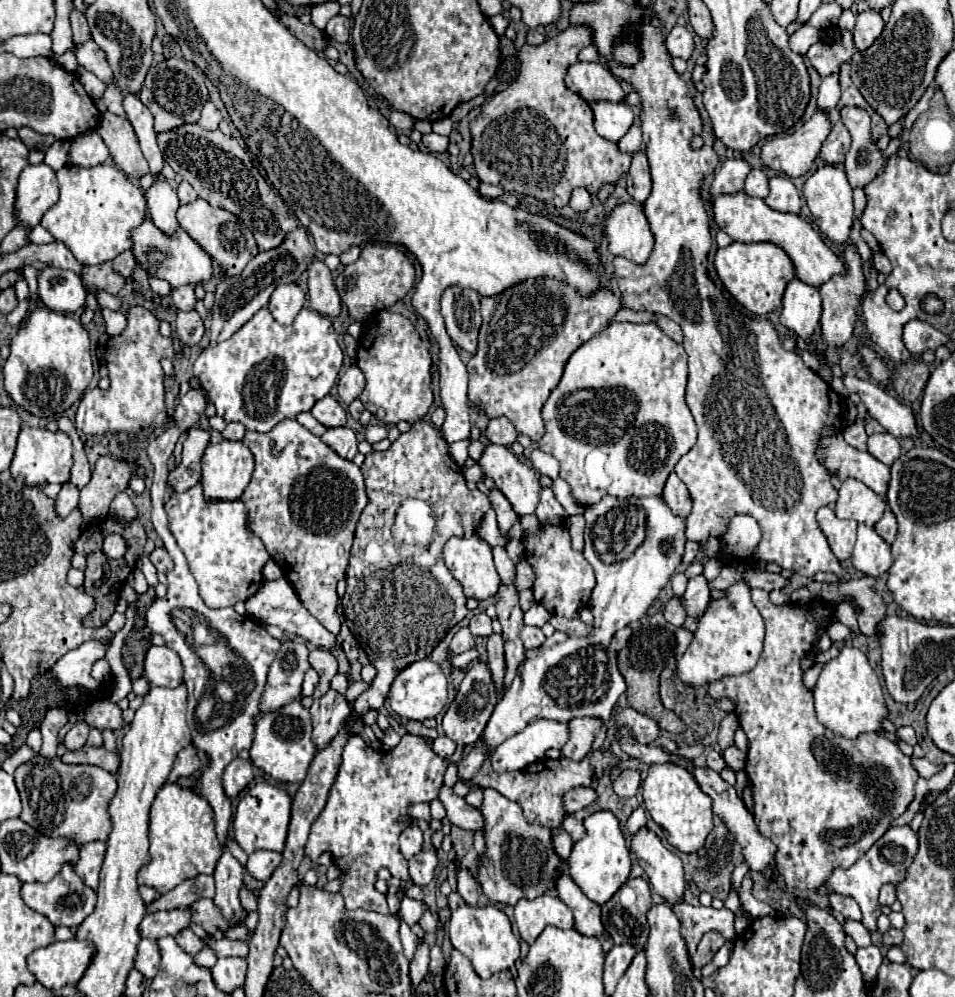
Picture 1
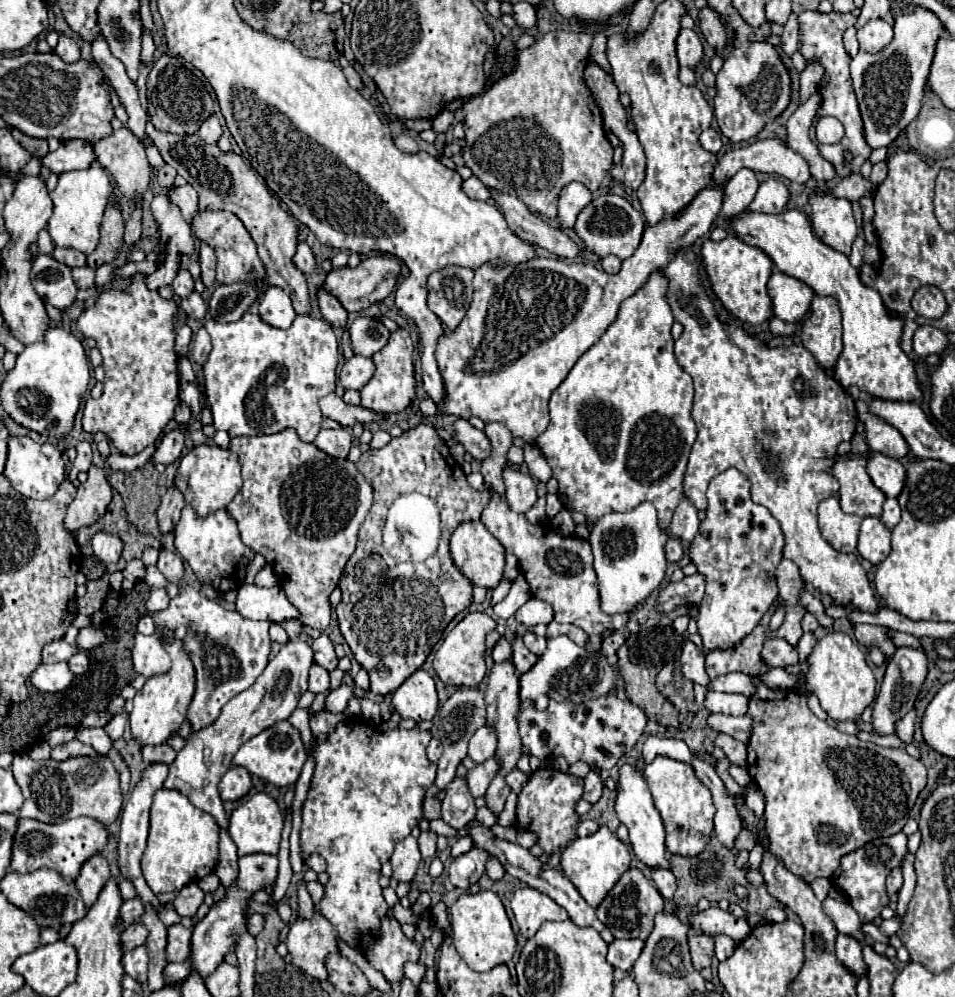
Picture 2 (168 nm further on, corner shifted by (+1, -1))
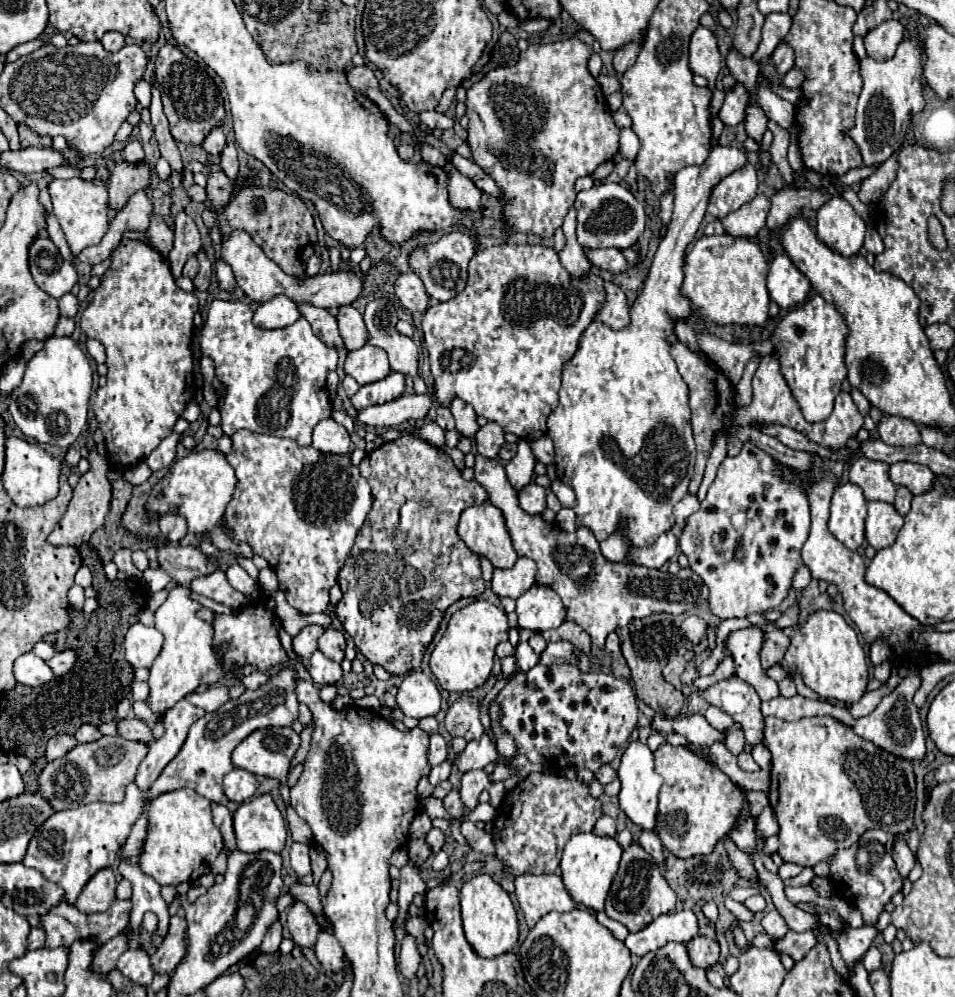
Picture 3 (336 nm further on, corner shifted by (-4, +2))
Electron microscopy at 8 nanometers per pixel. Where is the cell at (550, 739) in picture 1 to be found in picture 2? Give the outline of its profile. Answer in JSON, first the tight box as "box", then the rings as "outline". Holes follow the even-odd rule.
{"box":[467,755,501,797],"outline":[[[495,755],[491,759],[479,763],[473,771],[469,771],[467,773],[467,785],[469,785],[471,795],[473,797],[483,797],[491,779],[495,779],[495,775],[499,771],[501,771],[501,763],[499,763],[499,757],[495,757]]]}

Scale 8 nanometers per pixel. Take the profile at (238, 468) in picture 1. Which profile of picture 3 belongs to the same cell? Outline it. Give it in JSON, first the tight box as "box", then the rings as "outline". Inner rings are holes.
{"box":[146,450,236,534],"outline":[[[202,450],[190,452],[186,458],[176,460],[170,472],[152,488],[150,498],[146,500],[146,516],[148,522],[158,520],[164,514],[180,514],[188,522],[188,530],[192,534],[204,534],[214,528],[222,518],[224,510],[232,498],[236,486],[236,476],[226,456],[218,450]]]}

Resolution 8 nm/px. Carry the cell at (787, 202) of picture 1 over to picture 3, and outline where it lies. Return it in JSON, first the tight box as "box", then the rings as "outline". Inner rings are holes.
{"box":[720,196,770,238],"outline":[[[756,196],[748,204],[740,206],[736,212],[730,212],[720,222],[726,234],[736,238],[754,238],[760,228],[764,228],[770,200],[766,196]]]}

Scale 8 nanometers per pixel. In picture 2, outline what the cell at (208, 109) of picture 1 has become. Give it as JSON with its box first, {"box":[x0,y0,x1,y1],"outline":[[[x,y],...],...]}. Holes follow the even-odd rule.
{"box":[199,113,223,145],"outline":[[[215,113],[209,115],[209,117],[203,121],[203,125],[199,127],[201,139],[203,139],[205,143],[211,143],[211,145],[215,145],[215,143],[219,141],[221,133],[223,133],[223,131],[221,131],[221,123],[219,123],[219,119],[217,119]]]}

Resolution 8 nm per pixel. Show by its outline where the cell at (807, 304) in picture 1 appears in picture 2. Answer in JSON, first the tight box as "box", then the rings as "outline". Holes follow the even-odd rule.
{"box":[769,269,813,323],"outline":[[[775,269],[773,277],[769,279],[769,295],[777,319],[787,323],[801,323],[811,309],[813,289],[803,281]]]}

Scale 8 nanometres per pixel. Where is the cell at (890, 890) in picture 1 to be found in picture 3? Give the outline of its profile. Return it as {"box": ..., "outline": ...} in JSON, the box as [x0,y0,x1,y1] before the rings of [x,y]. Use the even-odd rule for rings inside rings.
{"box":[892,836,916,876],"outline":[[[896,836],[896,840],[894,840],[892,858],[894,858],[894,862],[896,862],[896,866],[898,866],[898,872],[900,872],[902,876],[908,876],[910,870],[914,868],[914,864],[916,864],[916,856],[914,856],[914,852],[908,848],[908,844],[906,844],[906,840],[904,840],[902,836]]]}

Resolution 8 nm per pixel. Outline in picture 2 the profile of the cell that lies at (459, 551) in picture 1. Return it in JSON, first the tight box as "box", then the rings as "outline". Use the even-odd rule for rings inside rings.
{"box":[451,521,505,589],"outline":[[[471,521],[471,523],[463,523],[459,525],[453,535],[451,535],[451,559],[455,563],[455,567],[477,587],[485,587],[485,589],[495,589],[497,583],[503,577],[503,565],[505,565],[505,549],[503,545],[485,529],[485,525],[481,521]]]}

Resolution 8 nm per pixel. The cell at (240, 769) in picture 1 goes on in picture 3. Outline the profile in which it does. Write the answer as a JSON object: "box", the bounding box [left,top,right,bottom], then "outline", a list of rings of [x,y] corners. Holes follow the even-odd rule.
{"box":[224,768,258,804],"outline":[[[234,768],[224,778],[224,794],[230,802],[238,802],[238,804],[246,802],[248,798],[254,796],[256,788],[258,788],[256,776],[242,768]]]}

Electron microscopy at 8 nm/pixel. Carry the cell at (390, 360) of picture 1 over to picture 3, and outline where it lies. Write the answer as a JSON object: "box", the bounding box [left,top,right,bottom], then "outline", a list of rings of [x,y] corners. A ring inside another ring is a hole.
{"box":[350,372,404,412],"outline":[[[392,372],[384,380],[378,380],[378,382],[360,386],[358,392],[356,392],[356,396],[350,398],[350,402],[360,412],[360,410],[364,410],[368,406],[386,404],[390,400],[396,400],[402,394],[404,394],[404,374]]]}

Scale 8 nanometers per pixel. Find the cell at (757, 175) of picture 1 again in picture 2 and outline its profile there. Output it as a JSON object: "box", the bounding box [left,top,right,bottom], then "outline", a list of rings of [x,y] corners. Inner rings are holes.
{"box":[721,169,759,219],"outline":[[[741,169],[739,173],[735,173],[725,183],[725,201],[721,207],[721,215],[725,219],[729,219],[729,217],[745,211],[751,205],[755,193],[757,193],[757,187],[759,187],[757,175],[751,169]]]}

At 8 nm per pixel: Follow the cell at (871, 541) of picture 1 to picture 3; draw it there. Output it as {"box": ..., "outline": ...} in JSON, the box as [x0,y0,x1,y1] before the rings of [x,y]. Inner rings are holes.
{"box":[866,502,904,550],"outline":[[[868,502],[866,518],[866,540],[876,550],[894,544],[898,530],[904,524],[904,516],[888,502]]]}

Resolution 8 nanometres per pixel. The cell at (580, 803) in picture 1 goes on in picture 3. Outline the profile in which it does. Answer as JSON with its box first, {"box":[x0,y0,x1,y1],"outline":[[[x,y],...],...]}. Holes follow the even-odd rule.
{"box":[594,764,616,786],"outline":[[[602,764],[600,766],[600,770],[594,774],[598,780],[600,780],[600,784],[604,786],[604,784],[610,784],[612,780],[616,780],[616,770],[610,766],[610,764]]]}

